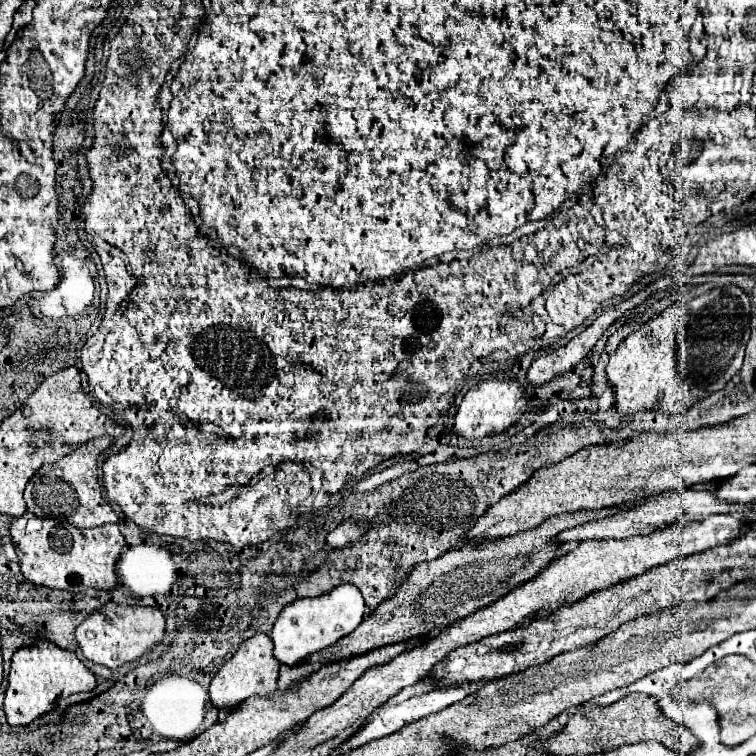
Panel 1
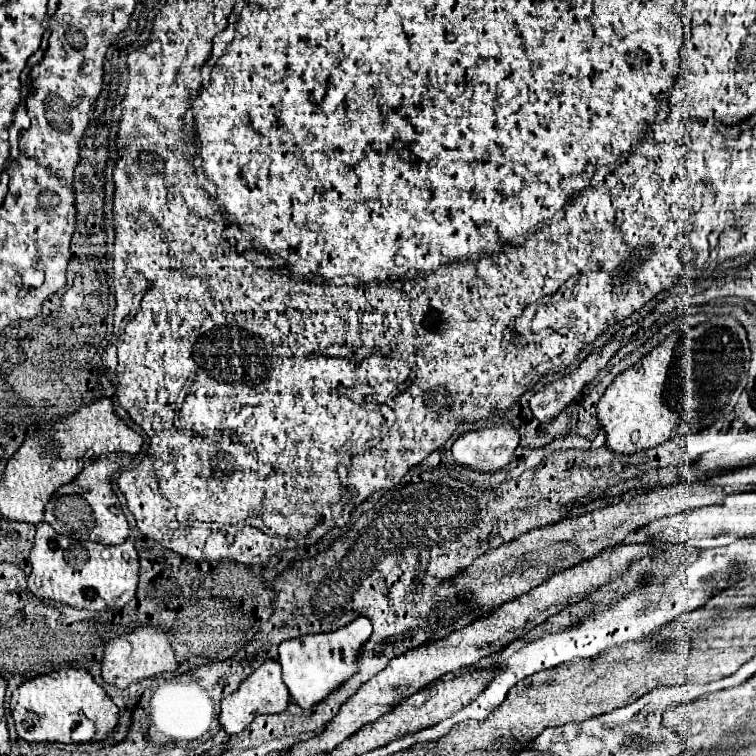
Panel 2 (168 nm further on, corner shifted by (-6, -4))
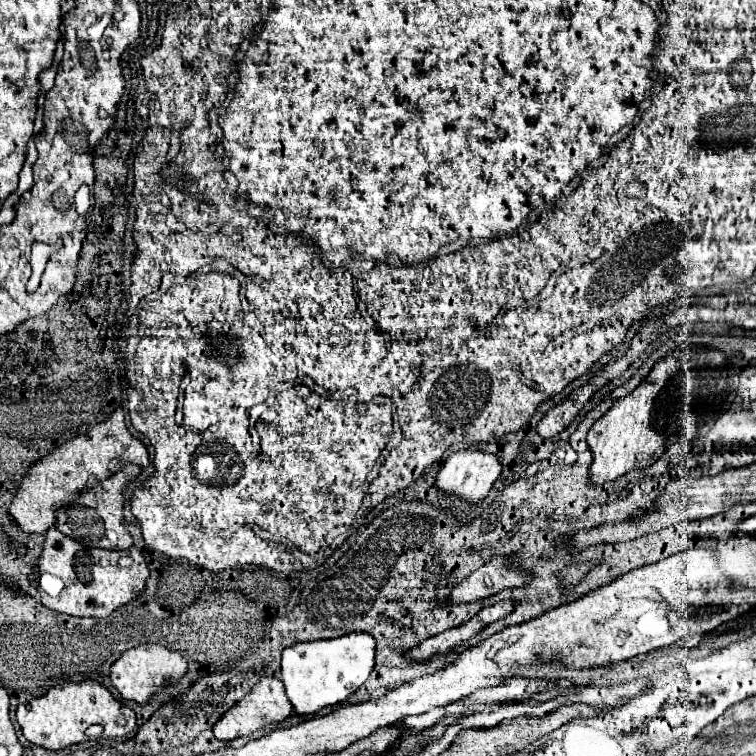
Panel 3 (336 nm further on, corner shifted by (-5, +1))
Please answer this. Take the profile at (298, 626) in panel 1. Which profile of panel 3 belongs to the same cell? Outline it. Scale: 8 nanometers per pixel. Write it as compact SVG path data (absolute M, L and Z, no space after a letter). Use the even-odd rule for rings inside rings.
M349 633L331 641L297 643L283 649L281 681L297 715L315 715L319 709L343 703L373 671L375 639L369 633Z

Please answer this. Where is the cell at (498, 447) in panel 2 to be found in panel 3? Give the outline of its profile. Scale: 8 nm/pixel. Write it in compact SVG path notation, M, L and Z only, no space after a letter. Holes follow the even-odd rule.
M455 451L449 455L441 471L437 473L437 491L455 495L461 501L479 505L501 473L497 455L481 451Z

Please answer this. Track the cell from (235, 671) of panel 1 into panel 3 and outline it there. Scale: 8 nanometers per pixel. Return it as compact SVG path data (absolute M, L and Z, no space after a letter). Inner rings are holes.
M275 675L263 677L249 695L245 695L237 705L233 705L213 727L213 735L219 741L233 741L237 737L253 737L257 731L273 725L273 723L281 723L285 721L289 715L293 715L293 707L291 701L285 695L285 687L281 683L281 679L277 679Z

